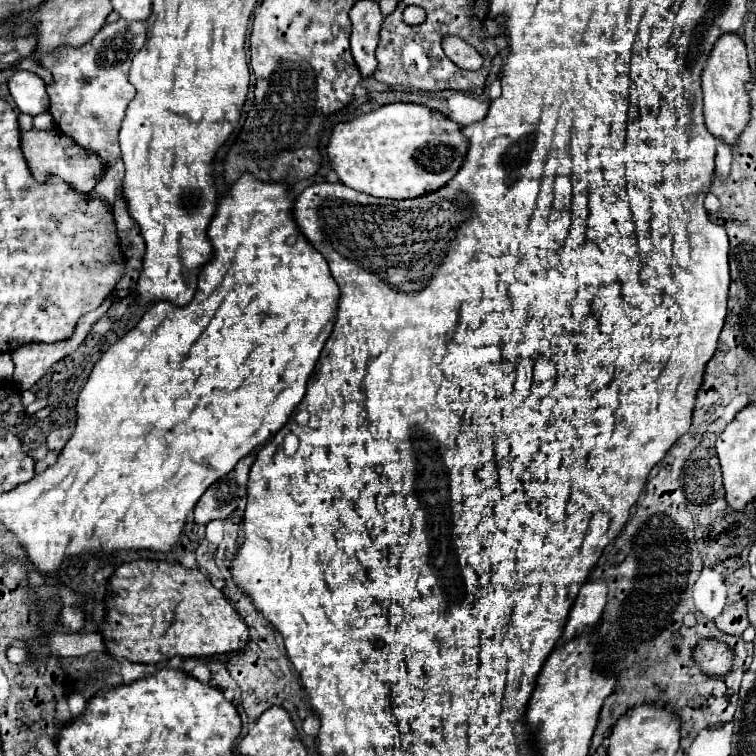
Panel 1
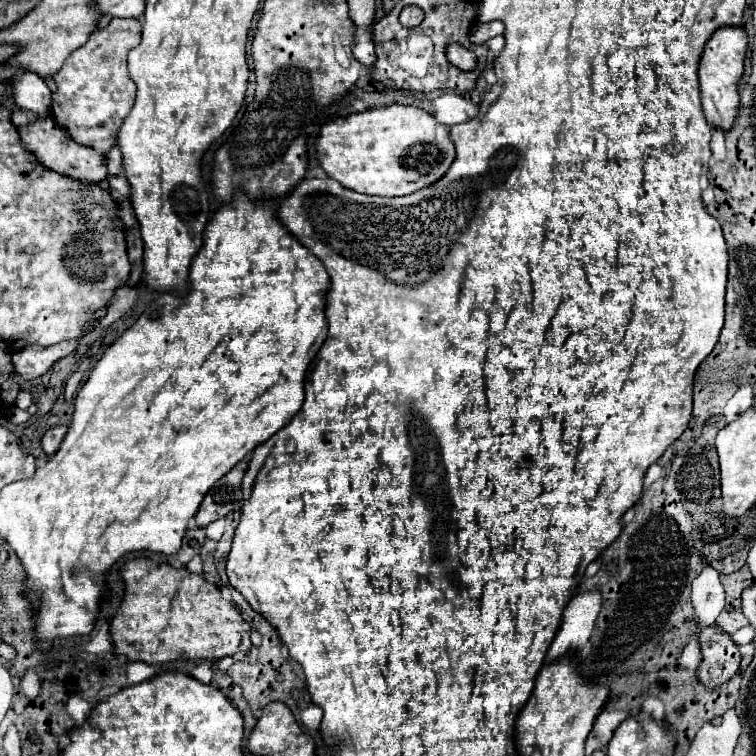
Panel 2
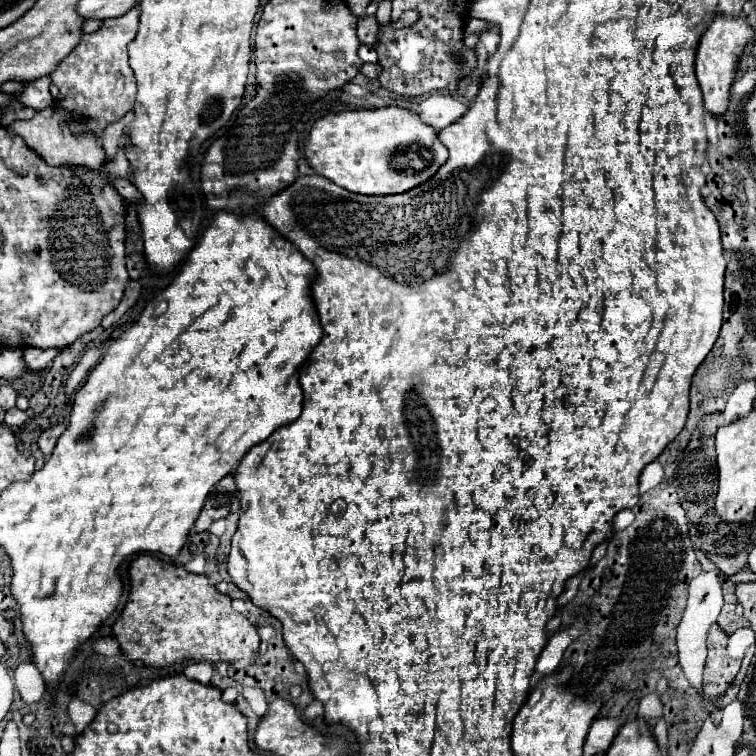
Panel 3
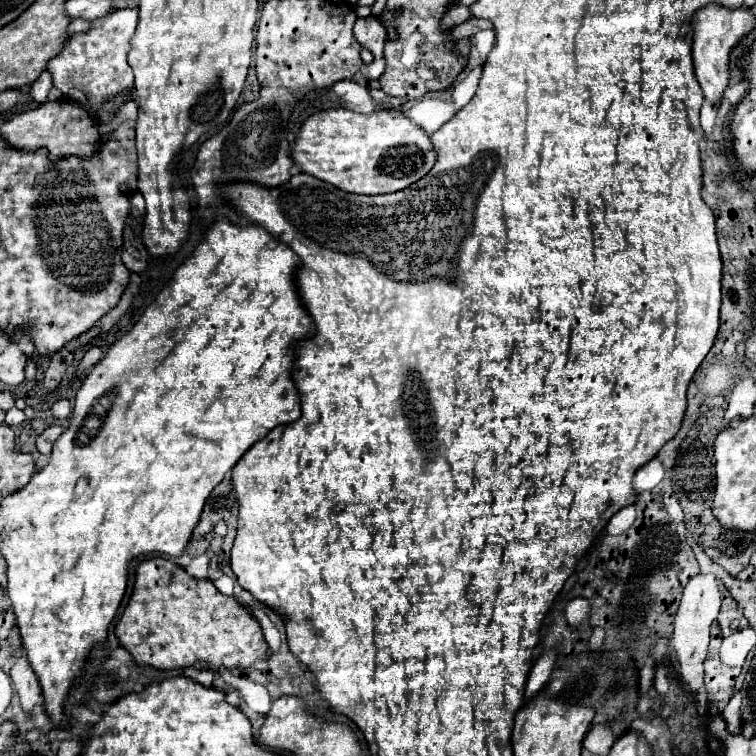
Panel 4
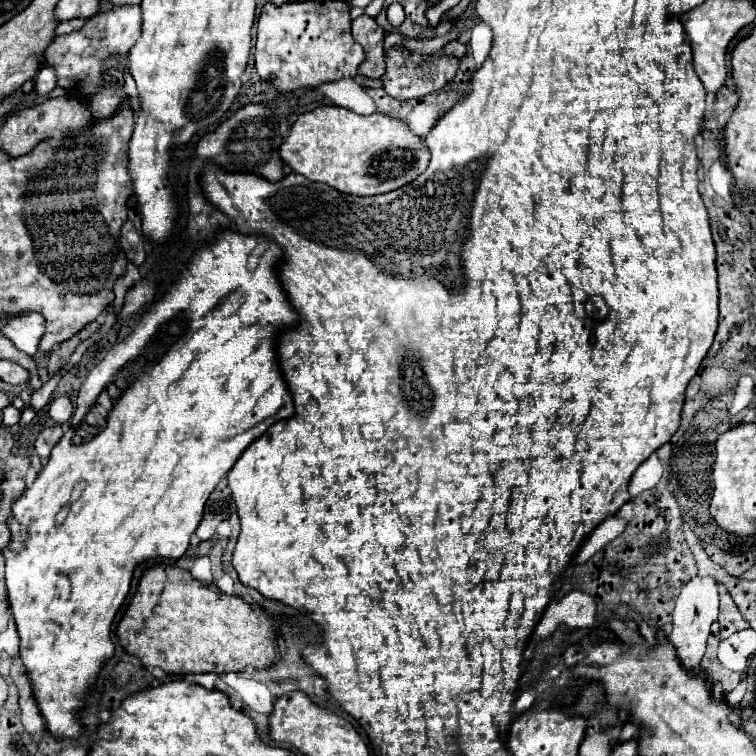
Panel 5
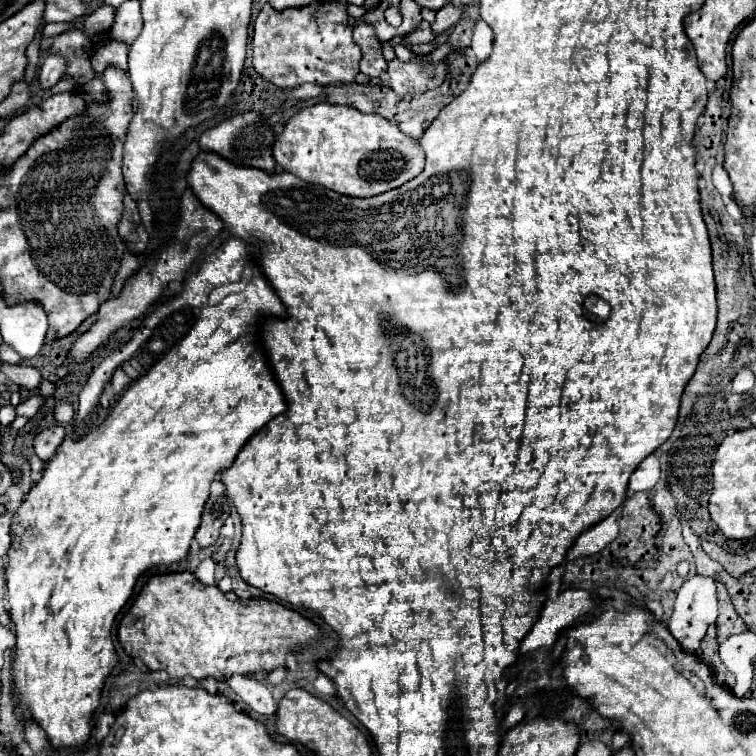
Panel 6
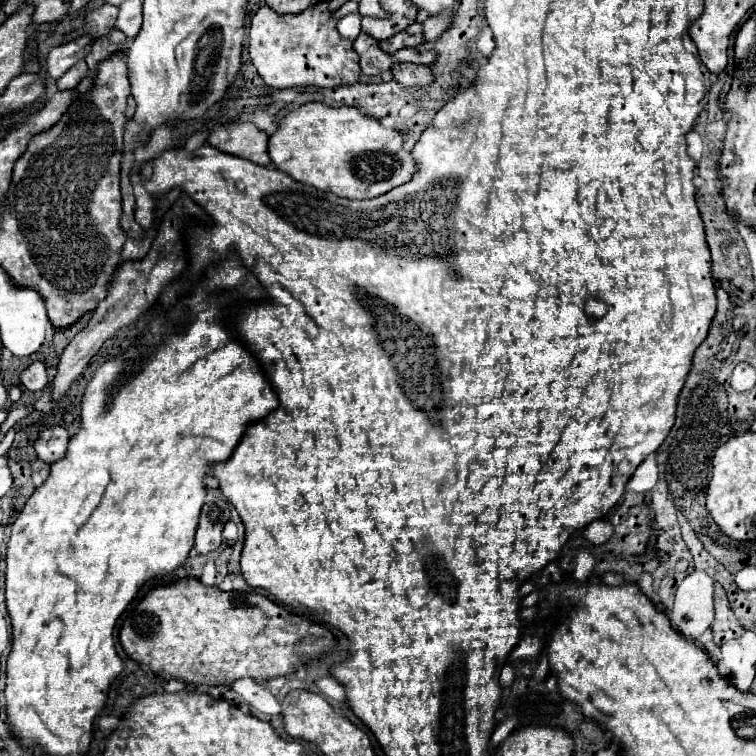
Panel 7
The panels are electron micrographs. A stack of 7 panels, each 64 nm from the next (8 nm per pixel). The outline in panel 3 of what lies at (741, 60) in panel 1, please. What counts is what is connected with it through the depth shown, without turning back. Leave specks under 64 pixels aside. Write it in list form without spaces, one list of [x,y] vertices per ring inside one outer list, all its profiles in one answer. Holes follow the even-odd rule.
[[[712,16],[706,32],[700,36],[698,52],[696,52],[696,78],[700,82],[702,94],[704,94],[704,106],[712,114],[724,114],[730,98],[730,86],[734,82],[736,74],[736,60],[740,58],[746,42],[754,36],[754,28],[748,24],[742,16]]]

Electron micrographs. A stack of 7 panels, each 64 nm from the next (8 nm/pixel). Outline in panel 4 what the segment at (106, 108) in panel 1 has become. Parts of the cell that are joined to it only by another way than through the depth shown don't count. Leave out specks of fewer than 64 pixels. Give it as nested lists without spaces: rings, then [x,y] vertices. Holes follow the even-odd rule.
[[[116,8],[110,14],[92,20],[90,24],[92,26],[88,32],[68,36],[62,50],[50,58],[48,72],[52,74],[54,86],[64,94],[64,98],[80,102],[86,110],[90,110],[90,114],[94,114],[104,100],[134,88],[134,74],[126,54],[138,26],[138,8]]]

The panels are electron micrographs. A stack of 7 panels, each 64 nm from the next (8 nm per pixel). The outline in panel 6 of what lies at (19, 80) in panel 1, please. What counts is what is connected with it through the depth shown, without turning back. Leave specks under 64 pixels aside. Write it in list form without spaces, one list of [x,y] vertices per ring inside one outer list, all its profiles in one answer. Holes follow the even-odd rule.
[[[62,54],[46,56],[44,64],[40,66],[40,84],[42,84],[42,88],[52,88],[62,78],[62,74],[66,72],[66,64],[68,64],[68,60]]]

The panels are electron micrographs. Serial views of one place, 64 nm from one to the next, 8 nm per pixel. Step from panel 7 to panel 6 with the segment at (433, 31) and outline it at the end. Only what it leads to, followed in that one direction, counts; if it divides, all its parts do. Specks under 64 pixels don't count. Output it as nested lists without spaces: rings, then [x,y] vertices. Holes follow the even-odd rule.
[[[446,4],[444,8],[440,8],[440,10],[436,12],[436,18],[434,18],[434,22],[430,24],[432,32],[434,32],[436,36],[444,34],[444,32],[446,32],[446,30],[448,30],[450,26],[454,26],[454,24],[458,22],[460,14],[462,14],[462,10],[460,10],[458,6],[452,6],[452,4]]]

